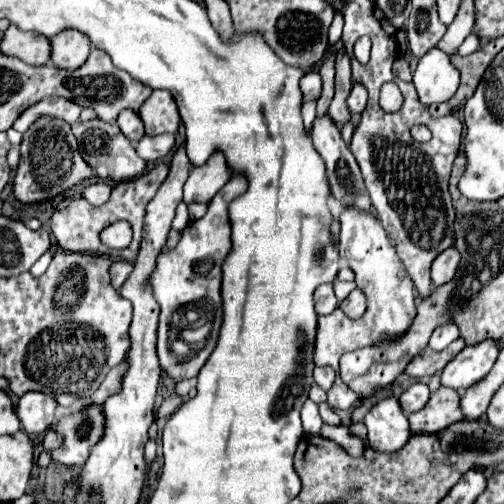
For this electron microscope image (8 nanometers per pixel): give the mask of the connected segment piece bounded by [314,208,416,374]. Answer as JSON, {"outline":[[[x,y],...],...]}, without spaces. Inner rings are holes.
{"outline":[[[344,208],[340,214],[340,238],[338,238],[340,258],[346,258],[350,268],[356,274],[356,284],[368,296],[368,310],[362,318],[350,320],[342,314],[342,310],[334,310],[328,316],[318,316],[316,328],[316,344],[314,344],[314,364],[316,366],[332,366],[338,374],[338,360],[344,352],[364,348],[382,340],[384,336],[396,338],[410,324],[416,312],[416,292],[412,278],[408,276],[404,264],[396,256],[396,250],[390,246],[384,228],[380,222],[366,212],[358,212],[354,208]]]}

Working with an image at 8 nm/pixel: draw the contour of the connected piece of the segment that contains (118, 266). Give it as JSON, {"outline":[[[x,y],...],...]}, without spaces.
{"outline":[[[114,260],[112,262],[112,268],[110,268],[110,276],[112,276],[112,286],[116,290],[122,288],[122,284],[128,280],[132,272],[132,262],[126,262],[126,260]]]}

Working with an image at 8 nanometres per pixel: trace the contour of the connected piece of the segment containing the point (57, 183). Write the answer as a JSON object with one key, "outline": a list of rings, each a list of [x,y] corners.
{"outline":[[[40,116],[24,134],[20,144],[20,164],[14,178],[14,196],[24,202],[42,202],[62,194],[66,188],[90,178],[94,174],[88,162],[78,152],[78,142],[70,124],[52,116]]]}

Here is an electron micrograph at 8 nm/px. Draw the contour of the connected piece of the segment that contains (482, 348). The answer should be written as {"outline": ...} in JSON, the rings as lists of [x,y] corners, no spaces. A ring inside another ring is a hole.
{"outline":[[[484,340],[476,346],[466,346],[452,362],[442,370],[442,386],[452,390],[466,390],[472,384],[484,380],[492,370],[500,354],[496,340]]]}

